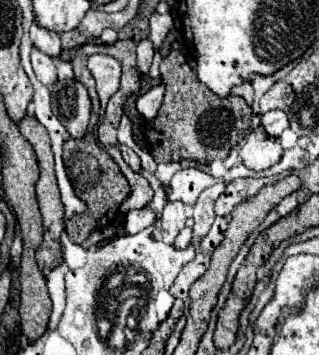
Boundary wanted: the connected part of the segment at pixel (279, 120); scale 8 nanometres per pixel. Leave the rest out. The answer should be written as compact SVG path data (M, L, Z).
M271 110L271 112L265 112L261 116L261 126L265 128L265 132L269 136L281 136L281 132L285 128L289 128L289 120L287 120L287 114L283 110Z

